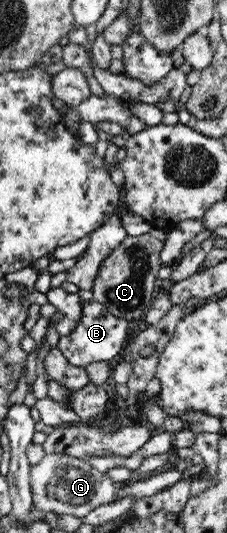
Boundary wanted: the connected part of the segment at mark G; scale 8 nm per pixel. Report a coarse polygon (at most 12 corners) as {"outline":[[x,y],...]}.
{"outline":[[49,453],[30,465],[33,505],[86,516],[118,484],[89,462]]}

